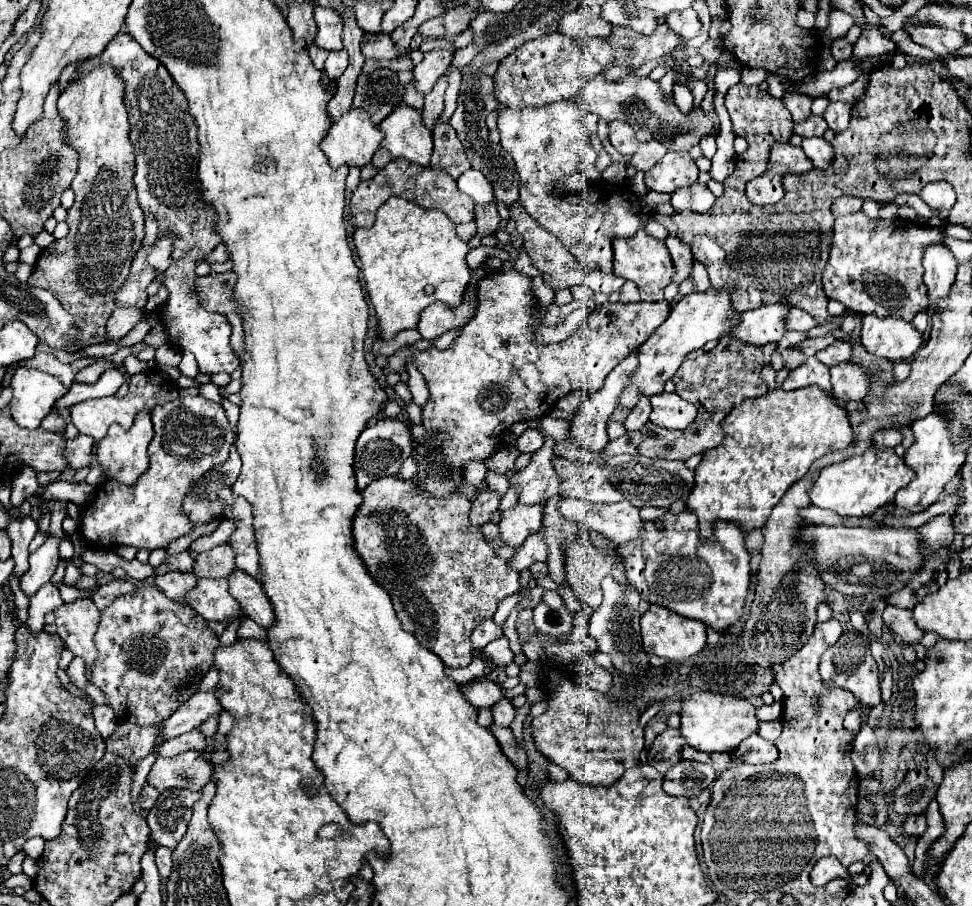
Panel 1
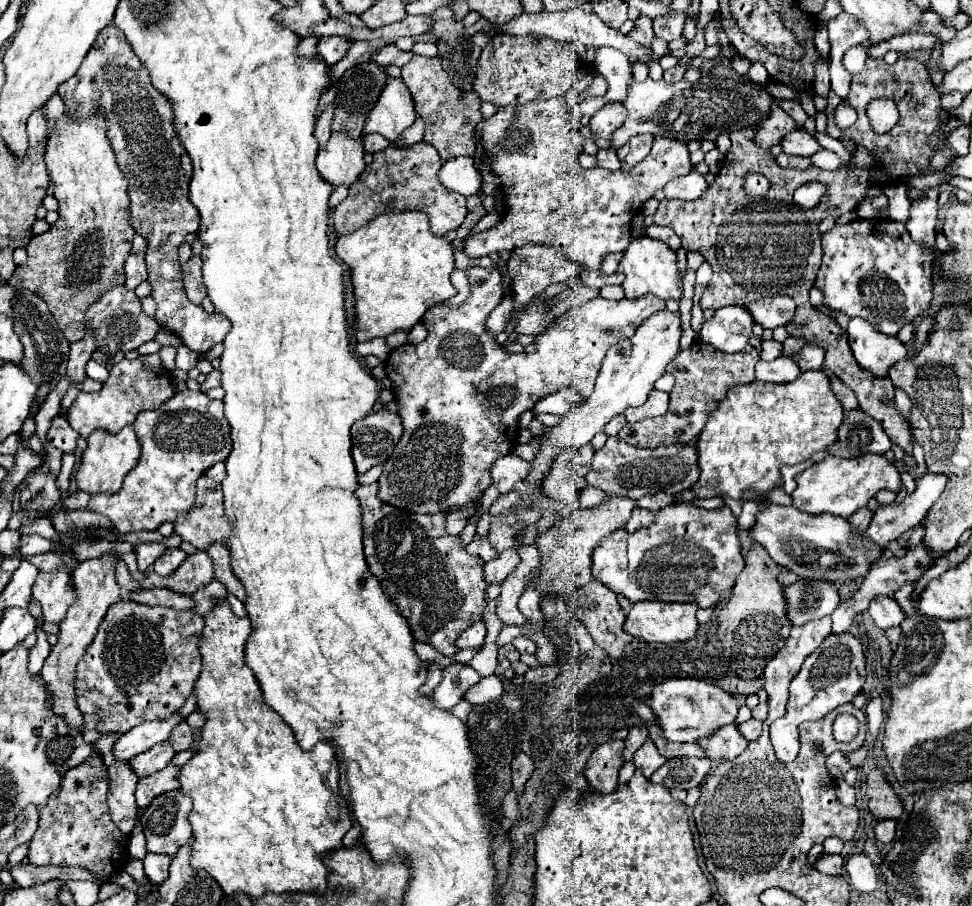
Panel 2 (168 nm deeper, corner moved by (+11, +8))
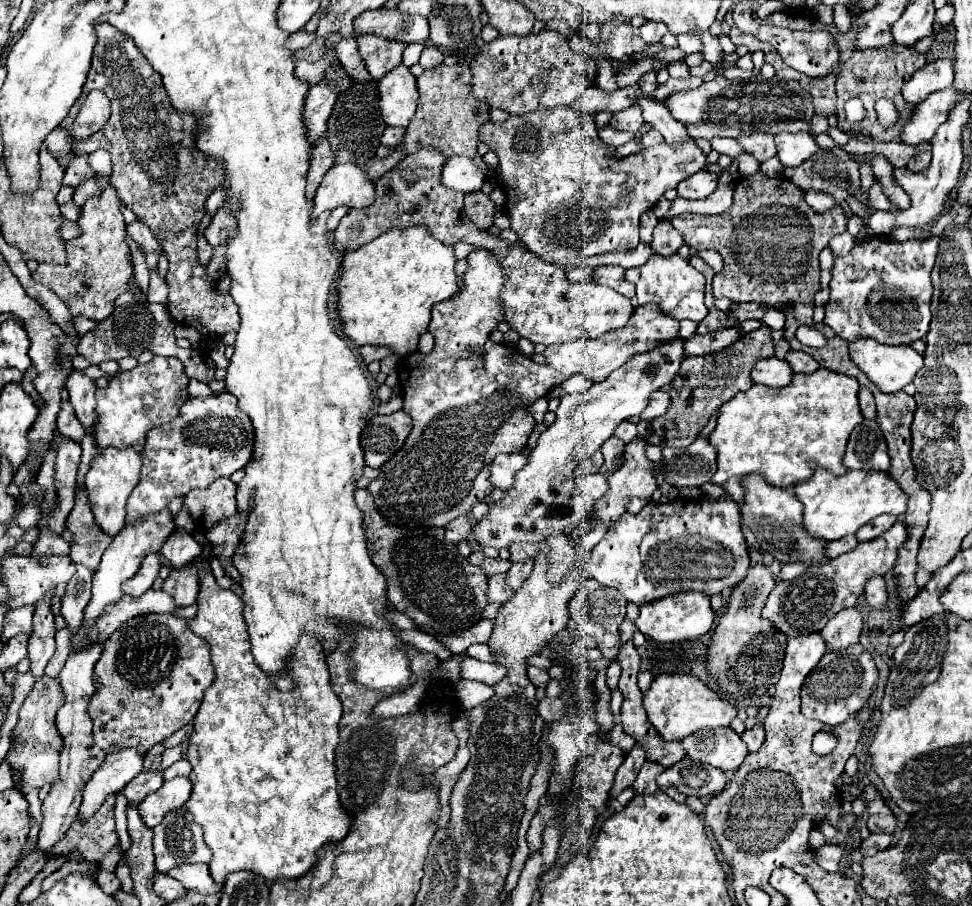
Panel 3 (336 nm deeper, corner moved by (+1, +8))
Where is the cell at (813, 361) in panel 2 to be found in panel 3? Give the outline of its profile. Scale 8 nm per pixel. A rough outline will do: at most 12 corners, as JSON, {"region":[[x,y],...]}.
{"region":[[791,350],[785,360],[793,372],[819,370],[817,360],[805,352]]}

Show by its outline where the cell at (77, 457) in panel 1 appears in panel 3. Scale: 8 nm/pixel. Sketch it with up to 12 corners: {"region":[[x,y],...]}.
{"region":[[69,400],[61,402],[57,430],[61,436],[79,440],[85,430]]}

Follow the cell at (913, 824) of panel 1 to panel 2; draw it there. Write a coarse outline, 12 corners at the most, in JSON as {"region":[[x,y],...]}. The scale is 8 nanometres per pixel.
{"region":[[881,820],[875,836],[881,844],[893,842],[897,820]]}

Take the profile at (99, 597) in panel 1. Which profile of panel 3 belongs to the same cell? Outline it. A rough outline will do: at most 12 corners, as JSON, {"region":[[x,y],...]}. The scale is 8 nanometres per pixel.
{"region":[[209,562],[173,570],[163,582],[163,592],[177,606],[197,602],[197,572]]}

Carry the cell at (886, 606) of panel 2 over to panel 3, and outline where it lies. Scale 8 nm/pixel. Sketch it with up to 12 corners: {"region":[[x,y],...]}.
{"region":[[883,576],[865,584],[865,600],[875,610],[887,608]]}

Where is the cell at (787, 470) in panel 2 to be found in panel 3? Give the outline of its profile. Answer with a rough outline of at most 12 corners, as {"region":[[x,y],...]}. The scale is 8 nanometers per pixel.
{"region":[[875,420],[849,436],[845,466],[889,470],[889,454]]}

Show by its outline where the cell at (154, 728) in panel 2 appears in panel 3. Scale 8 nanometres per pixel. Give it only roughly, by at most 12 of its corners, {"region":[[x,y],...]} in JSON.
{"region":[[135,748],[109,754],[85,784],[77,820],[141,772]]}

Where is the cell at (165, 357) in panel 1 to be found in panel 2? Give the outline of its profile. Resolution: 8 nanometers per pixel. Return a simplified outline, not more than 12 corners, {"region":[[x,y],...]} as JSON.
{"region":[[161,346],[157,354],[163,366],[171,372],[175,368],[175,348]]}

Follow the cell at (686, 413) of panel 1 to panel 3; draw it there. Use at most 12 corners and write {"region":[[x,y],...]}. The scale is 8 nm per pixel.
{"region":[[653,392],[649,396],[649,404],[639,418],[653,420],[665,414],[669,408],[667,392]]}

